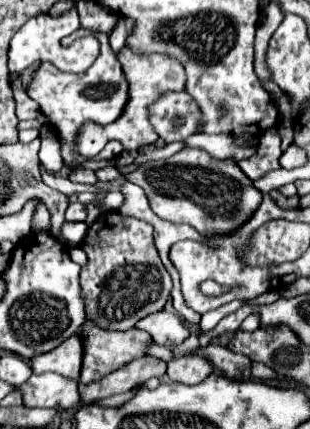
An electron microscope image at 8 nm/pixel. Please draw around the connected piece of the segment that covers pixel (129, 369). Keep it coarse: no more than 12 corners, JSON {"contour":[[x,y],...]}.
{"contour":[[139,357],[79,384],[81,405],[125,393],[137,383],[161,377],[167,363]]}

